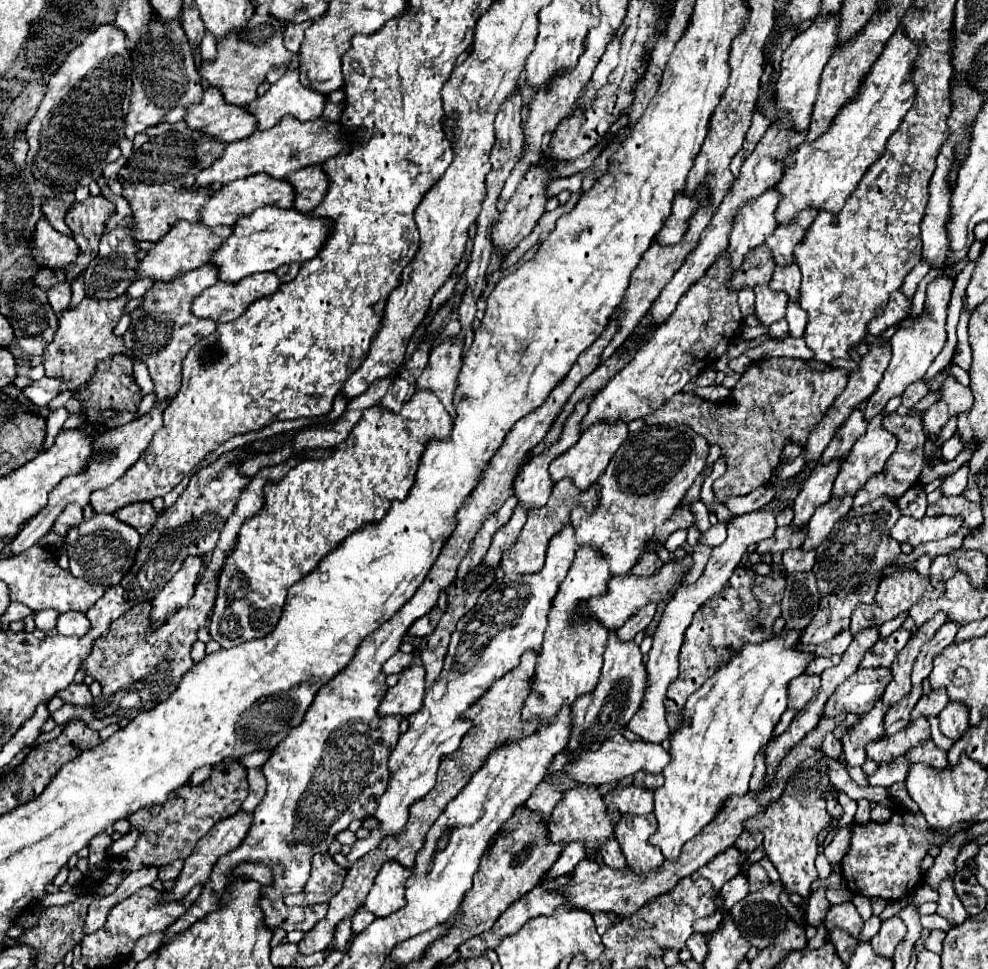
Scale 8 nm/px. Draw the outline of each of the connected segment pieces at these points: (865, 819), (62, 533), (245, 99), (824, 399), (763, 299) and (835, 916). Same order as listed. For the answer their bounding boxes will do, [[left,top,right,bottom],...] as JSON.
[[854,799,871,824],[51,503,83,537],[201,13,299,105],[645,357,849,505],[755,287,789,327],[825,901,863,939]]

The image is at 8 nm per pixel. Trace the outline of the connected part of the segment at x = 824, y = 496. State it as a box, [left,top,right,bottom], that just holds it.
[791,461,841,529]

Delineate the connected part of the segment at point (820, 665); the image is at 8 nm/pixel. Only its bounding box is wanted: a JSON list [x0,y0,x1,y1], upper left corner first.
[807,655,841,675]

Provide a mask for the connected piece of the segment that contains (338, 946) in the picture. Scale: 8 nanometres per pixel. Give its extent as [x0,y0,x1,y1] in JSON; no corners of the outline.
[333,917,353,951]

